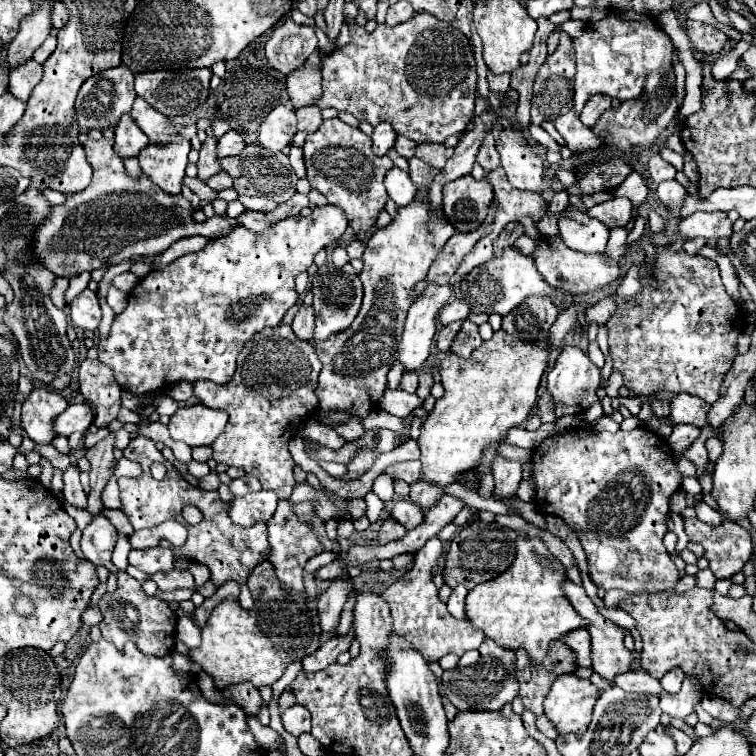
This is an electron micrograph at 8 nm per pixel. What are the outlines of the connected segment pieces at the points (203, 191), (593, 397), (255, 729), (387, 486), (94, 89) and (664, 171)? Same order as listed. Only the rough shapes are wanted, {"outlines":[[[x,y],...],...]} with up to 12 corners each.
{"outlines":[[[185,176],[183,184],[189,186],[201,200],[215,200],[205,182]],[[565,346],[547,374],[555,416],[597,402],[599,368]],[[249,716],[249,729],[257,744],[275,750],[283,738],[259,718]],[[379,475],[372,491],[383,501],[394,495],[394,481]],[[123,64],[87,78],[79,128],[107,130],[129,114],[135,74]],[[659,154],[649,160],[653,184],[673,180],[677,170]]]}

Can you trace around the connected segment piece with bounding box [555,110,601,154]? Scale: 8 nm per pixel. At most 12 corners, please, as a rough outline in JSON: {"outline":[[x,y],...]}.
{"outline":[[573,110],[555,120],[573,154],[595,152],[601,140]]}

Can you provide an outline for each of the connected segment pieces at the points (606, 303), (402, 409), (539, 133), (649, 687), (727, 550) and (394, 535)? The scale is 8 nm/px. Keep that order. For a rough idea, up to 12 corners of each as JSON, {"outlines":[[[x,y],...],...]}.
{"outlines":[[[613,296],[585,310],[585,322],[603,326],[615,312]],[[387,390],[379,408],[405,418],[423,406],[423,398]],[[531,124],[529,136],[551,152],[559,146],[541,126]],[[641,670],[623,672],[613,684],[633,694],[663,692],[659,680]],[[685,518],[697,532],[715,578],[731,578],[751,558],[751,536],[723,520],[709,526]],[[393,518],[383,520],[379,544],[405,536],[407,530]]]}

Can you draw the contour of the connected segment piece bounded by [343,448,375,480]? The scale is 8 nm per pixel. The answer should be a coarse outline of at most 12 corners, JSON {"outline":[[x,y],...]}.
{"outline":[[375,448],[361,452],[349,464],[345,480],[359,478],[373,466]]}

